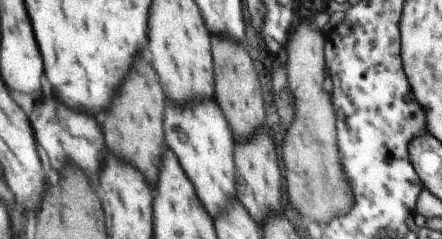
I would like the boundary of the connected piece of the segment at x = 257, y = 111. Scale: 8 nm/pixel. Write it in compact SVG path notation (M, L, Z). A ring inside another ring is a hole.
M213 34L213 72L217 72L217 96L215 102L221 106L221 112L227 116L231 130L237 134L239 142L247 140L255 132L259 132L265 124L263 120L263 98L257 80L257 72L247 50L225 36Z

